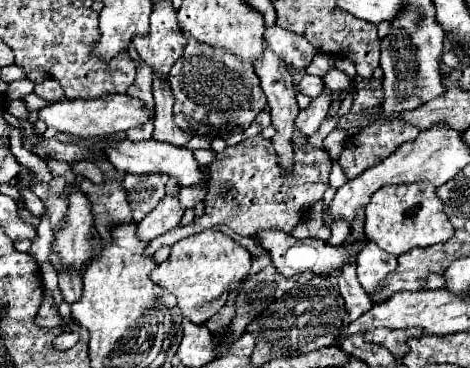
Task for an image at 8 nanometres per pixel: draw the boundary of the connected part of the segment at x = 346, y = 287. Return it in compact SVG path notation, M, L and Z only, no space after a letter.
M349 258L349 266L345 266L345 270L341 270L341 274L337 274L339 280L339 292L345 300L345 308L347 308L347 316L345 316L345 328L349 322L357 320L361 314L365 314L373 302L369 300L369 294L361 288L357 274L355 274L355 266L357 266L357 258Z

